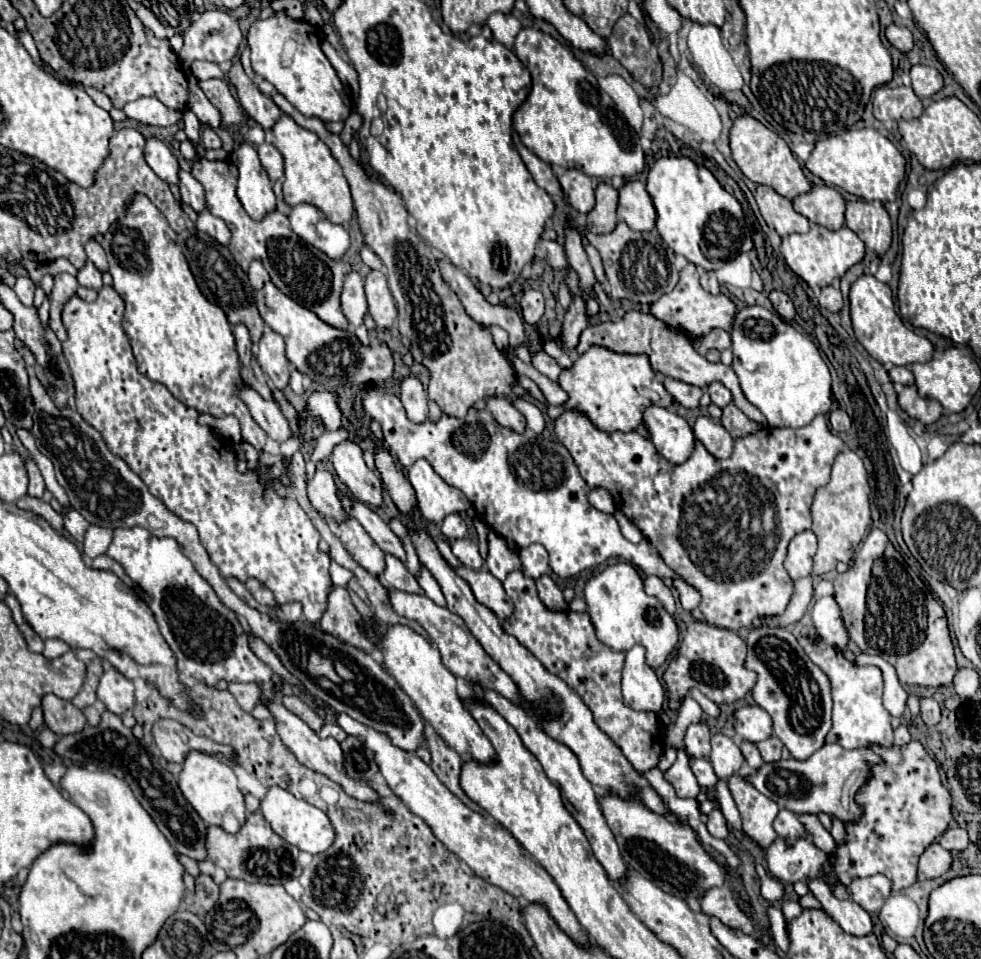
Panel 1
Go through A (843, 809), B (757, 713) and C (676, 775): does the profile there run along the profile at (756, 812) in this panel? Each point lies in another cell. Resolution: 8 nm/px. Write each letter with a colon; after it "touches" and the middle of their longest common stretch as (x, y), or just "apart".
A: touches (761, 792)
B: apart
C: apart

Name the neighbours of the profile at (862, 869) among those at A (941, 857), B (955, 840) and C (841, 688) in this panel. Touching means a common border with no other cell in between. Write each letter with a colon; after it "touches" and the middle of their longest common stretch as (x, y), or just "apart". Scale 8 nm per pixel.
A: touches (919, 857)
B: touches (944, 831)
C: touches (880, 745)

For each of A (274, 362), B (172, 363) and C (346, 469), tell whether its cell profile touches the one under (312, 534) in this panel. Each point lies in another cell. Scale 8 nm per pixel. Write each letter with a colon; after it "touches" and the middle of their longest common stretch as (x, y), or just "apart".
A: apart
B: touches (136, 361)
C: apart

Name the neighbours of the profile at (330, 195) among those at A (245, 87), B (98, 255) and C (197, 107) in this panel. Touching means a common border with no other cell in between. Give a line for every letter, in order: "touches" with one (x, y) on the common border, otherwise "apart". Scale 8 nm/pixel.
A: touches (275, 123)
B: apart
C: apart

